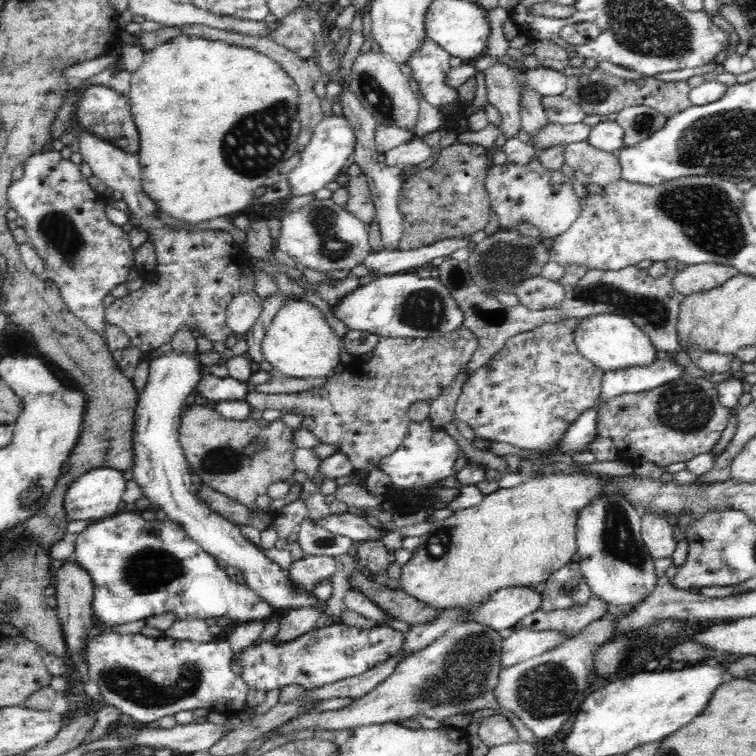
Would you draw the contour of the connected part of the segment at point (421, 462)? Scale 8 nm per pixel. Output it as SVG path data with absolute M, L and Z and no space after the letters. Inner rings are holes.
M430 416L422 421L410 421L406 436L402 438L399 445L394 453L379 461L380 468L392 478L394 486L402 486L410 490L414 490L414 486L440 488L438 480L456 475L458 471L467 466L460 446L444 429L434 428Z

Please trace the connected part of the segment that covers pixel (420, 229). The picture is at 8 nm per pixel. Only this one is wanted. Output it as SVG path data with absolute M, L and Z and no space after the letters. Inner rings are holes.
M456 140L438 154L433 165L410 175L405 182L400 180L398 206L404 230L399 236L398 249L407 251L428 247L441 240L465 238L483 230L490 220L491 202L485 189L485 178L491 165L490 157L491 154L480 144L463 144Z

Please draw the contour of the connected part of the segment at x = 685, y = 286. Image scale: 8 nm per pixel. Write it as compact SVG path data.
M712 262L687 265L684 270L678 271L671 284L676 292L690 296L694 293L706 292L711 288L716 288L738 273L740 272L731 266Z

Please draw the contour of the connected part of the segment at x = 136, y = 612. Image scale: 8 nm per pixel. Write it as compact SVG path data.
M123 508L116 512L114 515L106 517L102 520L93 521L77 535L75 540L75 556L74 561L77 561L94 581L94 600L92 600L92 608L96 614L96 618L100 619L102 624L107 626L113 626L117 624L126 624L136 620L142 620L142 618L150 618L150 616L156 616L156 614L171 612L176 617L176 620L206 620L206 618L230 618L233 622L238 623L252 623L256 621L269 622L270 618L274 616L274 607L270 606L266 600L263 600L255 590L250 589L249 585L239 584L233 577L230 577L225 569L217 563L215 556L212 556L208 551L205 551L195 540L192 540L186 533L185 529L181 525L176 524L174 521L166 518L164 520L154 519L145 520L140 511L127 511Z

